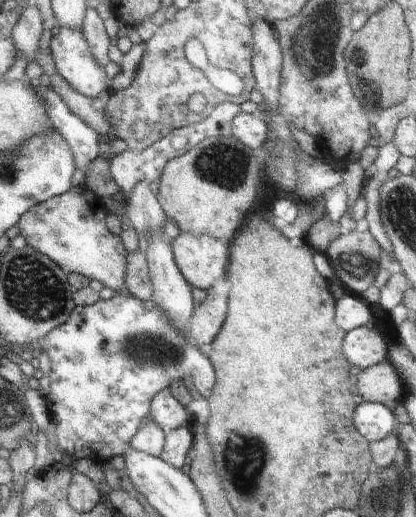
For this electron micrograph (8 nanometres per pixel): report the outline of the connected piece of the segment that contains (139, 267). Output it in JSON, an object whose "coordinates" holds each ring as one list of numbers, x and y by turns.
{"coordinates":[[141,250,127,254,127,272,124,290,138,300,149,302,151,299,151,280,147,268,146,255]]}

